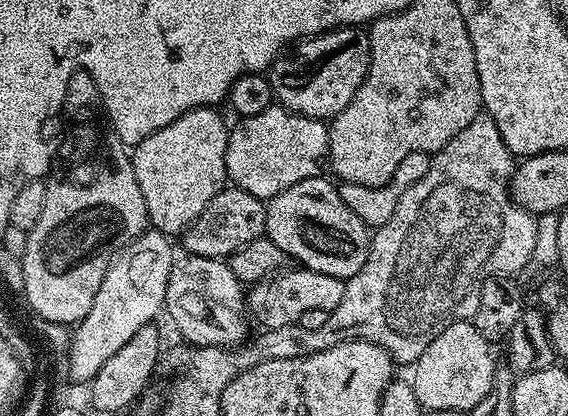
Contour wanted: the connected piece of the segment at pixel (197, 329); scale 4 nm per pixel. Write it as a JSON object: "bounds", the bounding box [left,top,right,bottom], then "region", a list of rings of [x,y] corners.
{"bounds":[165,255,247,348],"region":[[[183,255],[173,262],[167,281],[165,308],[167,317],[190,346],[223,346],[236,348],[246,342],[247,321],[244,286],[231,274],[229,265],[221,259]]]}

